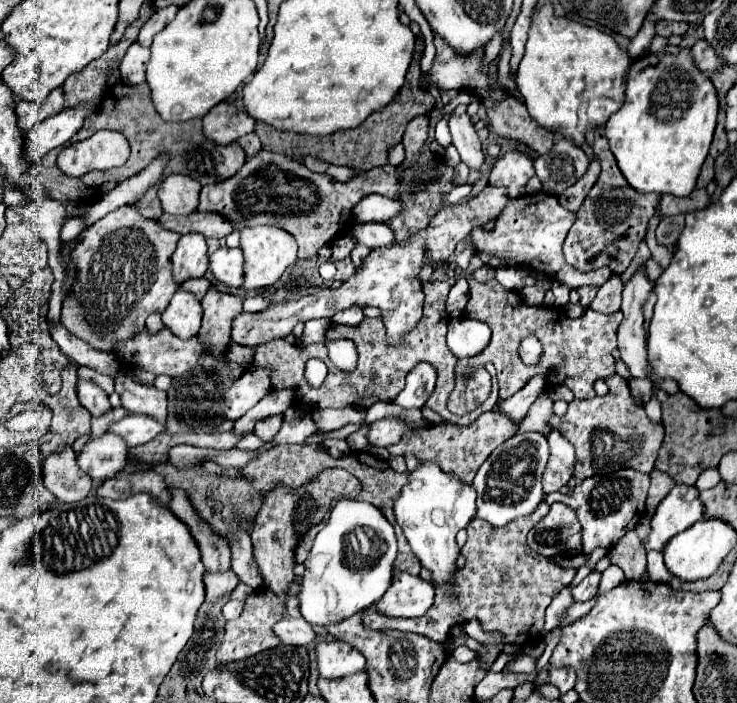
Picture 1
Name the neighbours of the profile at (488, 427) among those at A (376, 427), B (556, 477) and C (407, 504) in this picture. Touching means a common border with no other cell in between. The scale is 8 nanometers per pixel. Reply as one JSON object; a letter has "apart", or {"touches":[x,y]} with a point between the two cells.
{"A":{"touches":[400,439]},"B":"apart","C":{"touches":[446,472]}}

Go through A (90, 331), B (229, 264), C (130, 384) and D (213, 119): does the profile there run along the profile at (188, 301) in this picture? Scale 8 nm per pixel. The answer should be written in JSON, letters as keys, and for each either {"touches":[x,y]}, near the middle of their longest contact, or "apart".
{"A":{"touches":[170,300]},"B":"apart","C":"apart","D":"apart"}

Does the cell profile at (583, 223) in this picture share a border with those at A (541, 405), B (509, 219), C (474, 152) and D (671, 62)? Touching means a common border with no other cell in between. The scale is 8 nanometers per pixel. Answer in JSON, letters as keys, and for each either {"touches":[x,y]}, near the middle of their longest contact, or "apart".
{"A":"apart","B":{"touches":[571,264]},"C":"apart","D":{"touches":[621,172]}}

